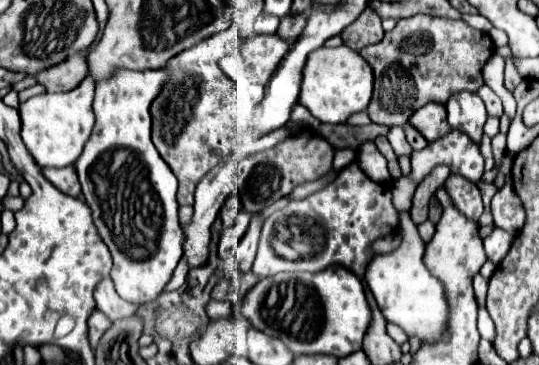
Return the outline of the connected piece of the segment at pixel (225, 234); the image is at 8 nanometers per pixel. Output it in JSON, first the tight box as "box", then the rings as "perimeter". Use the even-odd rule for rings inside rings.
{"box":[218,212,252,260],"perimeter":[[[240,212],[238,218],[236,218],[236,224],[222,230],[220,244],[218,244],[218,252],[220,252],[220,258],[222,258],[222,260],[228,260],[228,258],[234,254],[234,250],[236,250],[240,238],[242,238],[242,236],[246,234],[246,230],[248,230],[250,218],[252,218],[252,214]]]}

